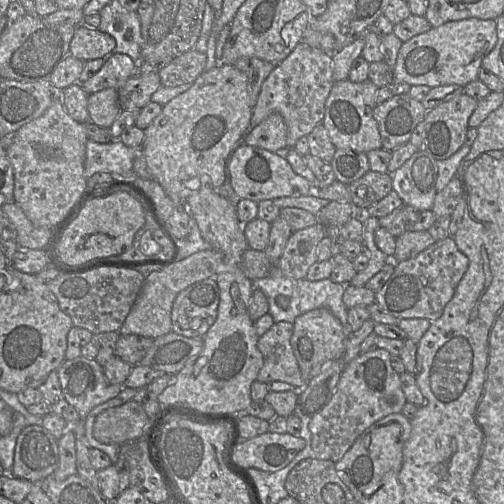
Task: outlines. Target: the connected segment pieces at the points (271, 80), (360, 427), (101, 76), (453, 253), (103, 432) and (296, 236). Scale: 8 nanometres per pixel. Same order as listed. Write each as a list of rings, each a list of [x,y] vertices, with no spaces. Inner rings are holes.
[[[300,42],[294,50],[270,72],[262,84],[257,103],[251,116],[251,127],[258,125],[272,113],[279,113],[287,126],[287,149],[295,147],[297,141],[308,136],[325,115],[325,103],[335,83],[333,78],[332,55]]]
[[[376,347],[345,365],[333,397],[309,422],[314,458],[338,462],[374,422],[389,414],[401,413],[407,399],[400,374],[392,367],[390,357],[387,350]]]
[[[113,52],[105,58],[101,69],[82,83],[84,90],[94,93],[106,88],[118,90],[126,81],[137,74],[138,63],[130,56]]]
[[[452,236],[434,242],[416,257],[395,263],[390,279],[375,292],[376,302],[390,315],[398,319],[438,319],[452,299],[455,290],[468,267],[468,258],[462,253]]]
[[[128,401],[105,409],[95,417],[93,435],[104,444],[121,445],[146,437],[153,430],[142,403]]]
[[[319,222],[292,232],[280,259],[273,265],[287,277],[306,279],[309,268],[317,262],[317,246],[325,236],[326,229]]]

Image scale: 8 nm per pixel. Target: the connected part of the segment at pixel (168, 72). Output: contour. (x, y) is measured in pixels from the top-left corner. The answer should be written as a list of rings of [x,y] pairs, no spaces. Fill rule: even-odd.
[[[194,49],[173,57],[165,66],[159,68],[161,85],[173,87],[193,81],[205,71],[207,63],[206,53]]]

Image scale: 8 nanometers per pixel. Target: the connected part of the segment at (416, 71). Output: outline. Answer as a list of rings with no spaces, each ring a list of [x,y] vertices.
[[[467,18],[449,21],[432,27],[403,42],[393,68],[394,80],[410,86],[436,87],[457,85],[464,87],[478,79],[483,58],[497,43],[497,28],[494,19]]]

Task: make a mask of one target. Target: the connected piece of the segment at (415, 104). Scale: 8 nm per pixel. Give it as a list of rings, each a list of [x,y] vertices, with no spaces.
[[[409,93],[396,95],[373,109],[377,122],[382,148],[392,151],[408,142],[428,110]]]

